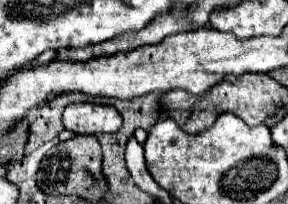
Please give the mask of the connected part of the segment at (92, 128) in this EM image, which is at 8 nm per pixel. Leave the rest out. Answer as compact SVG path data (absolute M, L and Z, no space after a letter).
M79 102L69 104L63 112L63 124L67 130L75 134L103 134L117 132L121 128L123 118L113 106Z

